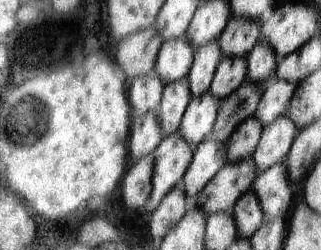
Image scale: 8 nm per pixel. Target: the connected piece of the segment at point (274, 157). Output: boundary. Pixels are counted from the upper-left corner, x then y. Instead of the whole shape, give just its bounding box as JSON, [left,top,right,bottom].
[254,116,301,173]

